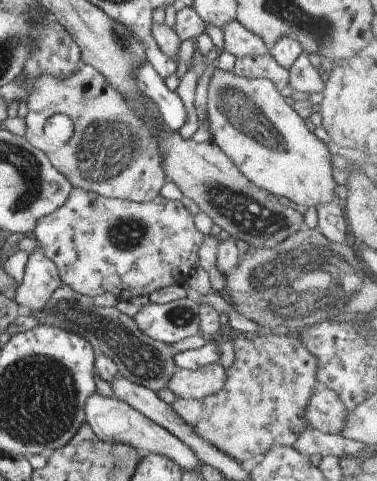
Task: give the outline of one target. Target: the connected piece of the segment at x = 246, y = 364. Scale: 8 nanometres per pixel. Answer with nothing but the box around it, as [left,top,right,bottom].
[170,331,317,463]

